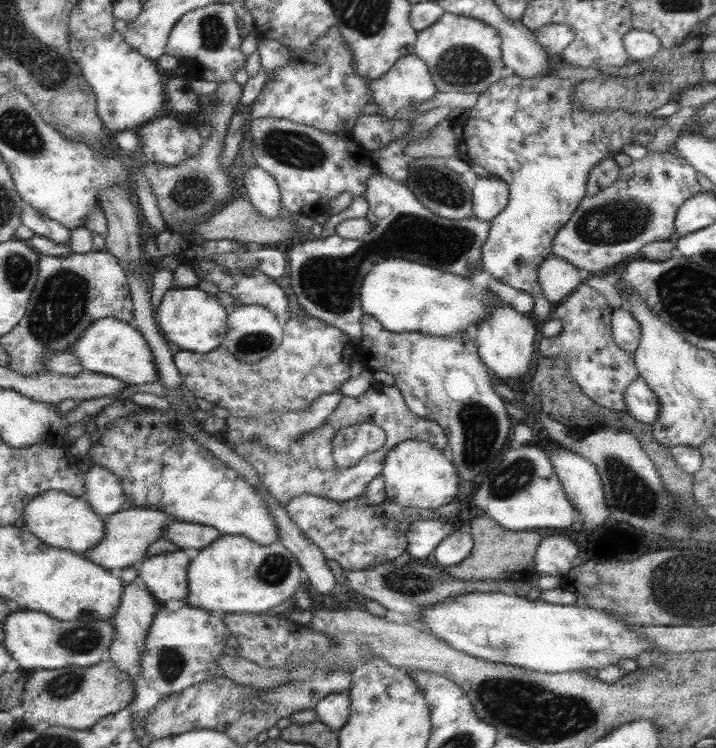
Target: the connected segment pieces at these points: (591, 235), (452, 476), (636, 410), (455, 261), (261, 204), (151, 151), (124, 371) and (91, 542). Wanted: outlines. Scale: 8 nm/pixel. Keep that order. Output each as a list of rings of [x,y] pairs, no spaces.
[[[647,152],[645,158],[633,160],[629,166],[621,168],[617,180],[607,186],[605,190],[597,192],[595,196],[585,196],[573,216],[563,224],[563,228],[553,236],[551,242],[551,256],[569,262],[571,266],[579,268],[583,274],[607,274],[609,268],[625,262],[629,256],[637,258],[639,250],[651,242],[665,242],[673,240],[673,220],[677,208],[691,196],[699,194],[699,172],[689,166],[683,158],[675,156],[673,152]]]
[[[405,440],[389,450],[383,462],[381,480],[385,486],[385,498],[401,508],[423,508],[435,510],[451,504],[457,496],[457,474],[455,466],[435,446],[423,440]]]
[[[635,378],[623,392],[625,412],[641,424],[651,426],[659,418],[659,398],[649,390],[643,378]]]
[[[369,176],[367,180],[367,188],[365,188],[365,196],[363,196],[369,204],[365,222],[369,224],[369,232],[365,236],[361,236],[361,240],[355,242],[347,242],[341,240],[339,236],[327,236],[325,240],[311,240],[305,244],[299,244],[295,248],[291,248],[287,252],[287,272],[289,272],[289,286],[291,292],[297,298],[297,304],[311,316],[317,318],[325,324],[331,324],[339,330],[343,330],[355,348],[355,354],[361,346],[361,302],[359,302],[359,288],[361,282],[365,278],[365,274],[371,270],[371,266],[375,266],[377,262],[383,260],[409,260],[415,264],[423,264],[447,274],[459,274],[463,278],[467,278],[467,282],[479,290],[489,290],[493,286],[493,276],[485,274],[483,264],[481,264],[481,248],[483,242],[487,238],[489,232],[489,222],[477,222],[477,220],[445,220],[439,218],[437,214],[433,214],[427,206],[423,206],[423,202],[419,202],[415,198],[415,194],[405,186],[399,184],[391,178],[383,178],[383,176]]]
[[[251,166],[247,172],[243,172],[243,188],[247,192],[247,200],[261,214],[261,218],[275,220],[285,214],[277,182],[265,170]]]
[[[171,116],[169,118],[155,118],[149,124],[141,126],[137,130],[137,138],[139,138],[139,150],[143,154],[143,162],[145,164],[157,162],[157,164],[165,164],[165,166],[177,166],[177,164],[197,156],[197,152],[203,144],[203,138],[199,136],[199,128],[179,122],[179,120],[173,120]]]
[[[99,318],[97,322],[91,322],[83,334],[73,342],[73,346],[67,350],[77,360],[83,372],[95,372],[101,376],[117,378],[131,384],[145,384],[145,382],[157,382],[157,370],[153,364],[151,350],[143,338],[143,334],[129,322],[121,322],[117,318]]]
[[[47,490],[31,498],[31,502],[27,502],[27,506],[23,508],[23,528],[51,548],[69,550],[81,556],[103,538],[105,522],[87,506],[83,498],[75,498],[59,490]]]

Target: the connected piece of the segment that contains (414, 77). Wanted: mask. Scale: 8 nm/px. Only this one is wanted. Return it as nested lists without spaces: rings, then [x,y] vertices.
[[[413,54],[399,58],[391,66],[391,70],[387,70],[387,74],[383,74],[381,78],[369,80],[369,90],[371,90],[371,104],[379,106],[377,116],[385,116],[393,120],[407,120],[407,118],[417,116],[417,110],[413,110],[413,106],[433,98],[433,94],[437,92],[427,64]]]

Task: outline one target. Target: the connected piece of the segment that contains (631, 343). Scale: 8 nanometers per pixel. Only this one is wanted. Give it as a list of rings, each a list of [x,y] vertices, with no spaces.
[[[625,308],[613,310],[611,312],[611,334],[613,334],[613,342],[627,354],[633,354],[639,338],[641,338],[641,328],[637,324],[637,320],[633,318],[631,312],[627,312]]]

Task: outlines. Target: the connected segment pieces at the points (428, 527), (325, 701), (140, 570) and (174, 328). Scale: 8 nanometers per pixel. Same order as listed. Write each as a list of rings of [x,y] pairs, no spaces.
[[[415,520],[407,526],[407,554],[411,558],[431,558],[433,550],[459,526],[443,520]]]
[[[329,694],[315,704],[315,720],[327,726],[331,732],[339,732],[339,728],[345,726],[349,718],[349,706],[349,694]]]
[[[175,550],[161,556],[143,558],[137,564],[137,576],[145,588],[153,594],[157,604],[167,600],[185,600],[187,598],[187,566],[189,558],[183,550]]]
[[[177,288],[163,294],[159,306],[155,308],[155,320],[161,334],[167,342],[181,348],[181,352],[193,354],[207,354],[221,346],[225,332],[227,332],[227,312],[217,302],[217,296],[201,292],[195,288]]]

